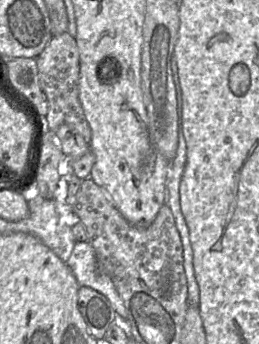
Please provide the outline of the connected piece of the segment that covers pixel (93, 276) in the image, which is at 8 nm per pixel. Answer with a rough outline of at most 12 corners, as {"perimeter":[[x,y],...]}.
{"perimeter":[[76,242],[65,262],[79,286],[103,294],[125,326],[127,312],[89,242]]}

